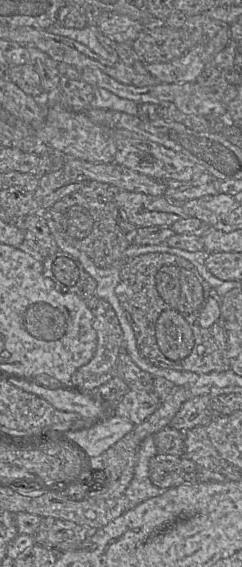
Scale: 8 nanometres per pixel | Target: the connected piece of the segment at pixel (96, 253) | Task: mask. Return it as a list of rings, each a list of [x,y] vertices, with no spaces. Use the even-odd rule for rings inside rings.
[[[80,191],[58,200],[49,213],[63,239],[76,249],[84,252],[99,268],[106,268],[116,262],[129,246],[128,234],[117,224],[118,206],[83,195]]]

